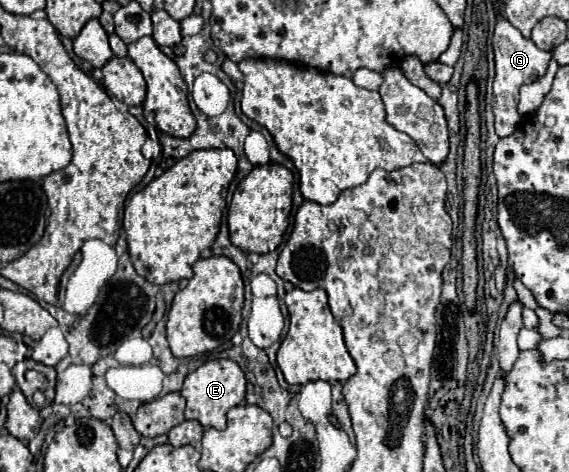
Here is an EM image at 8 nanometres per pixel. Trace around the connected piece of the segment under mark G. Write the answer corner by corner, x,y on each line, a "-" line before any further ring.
503,16
499,18
493,34
493,50
495,50
495,66
497,74
493,80
493,114
495,114
495,132
503,136
511,136
521,122
515,122
515,108
519,102
519,88
523,84
531,84
539,76
545,74
547,64
551,60
551,52
539,50
531,38
521,36
517,28
513,28

